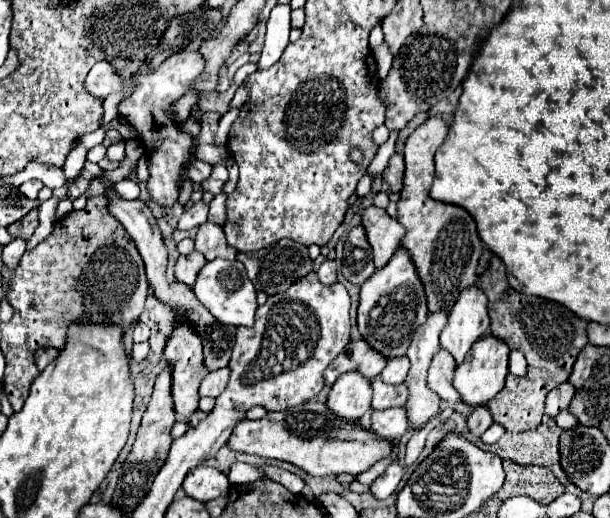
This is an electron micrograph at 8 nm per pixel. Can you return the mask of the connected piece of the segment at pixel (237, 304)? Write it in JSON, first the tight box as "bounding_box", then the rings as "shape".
{"bounding_box":[194,258,258,326],"shape":[[[216,258],[208,262],[196,278],[194,294],[212,312],[212,316],[218,318],[222,324],[232,324],[232,326],[252,326],[254,324],[254,312],[258,308],[256,288],[248,280],[244,264],[240,264],[238,260]]]}

